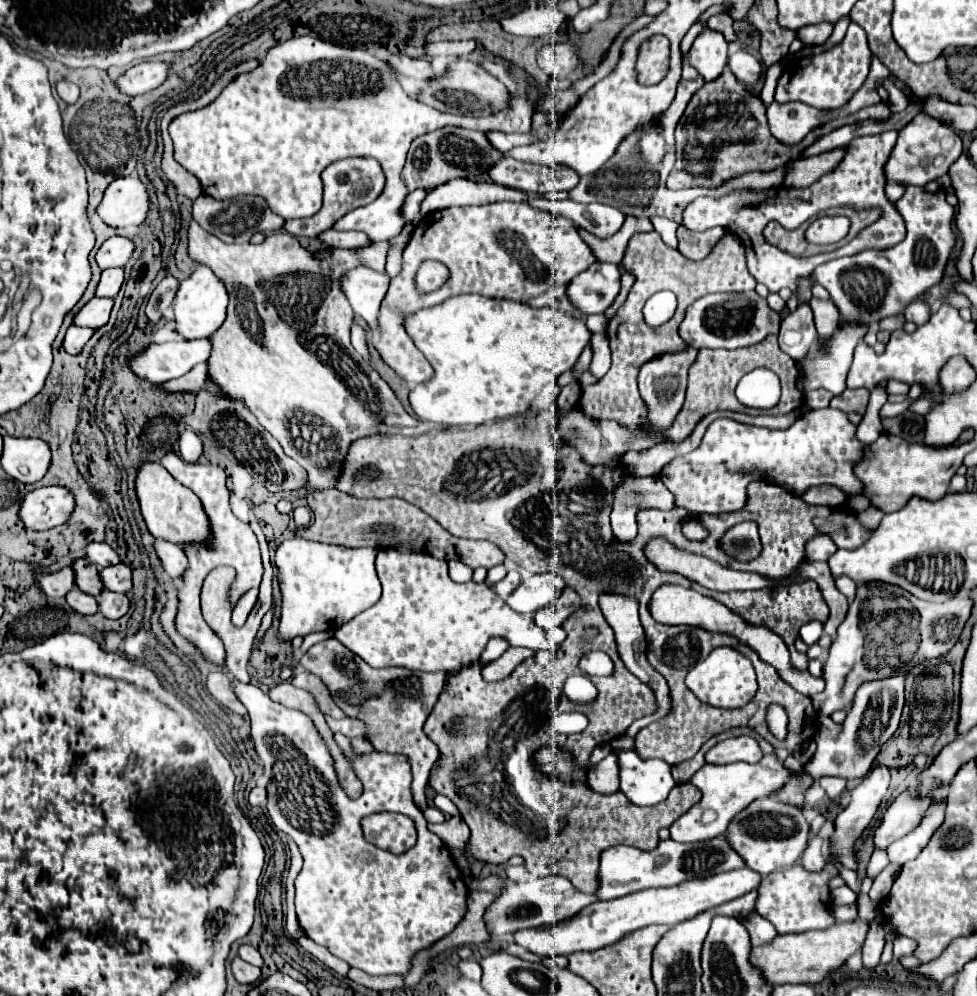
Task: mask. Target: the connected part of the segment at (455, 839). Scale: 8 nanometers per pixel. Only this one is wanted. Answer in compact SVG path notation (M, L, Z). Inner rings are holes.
M460 815L452 817L450 821L444 821L440 825L430 823L428 829L432 833L436 833L444 841L444 845L448 845L448 847L464 847L466 839L470 835L470 831L468 831L468 827L466 827L466 823L462 821Z

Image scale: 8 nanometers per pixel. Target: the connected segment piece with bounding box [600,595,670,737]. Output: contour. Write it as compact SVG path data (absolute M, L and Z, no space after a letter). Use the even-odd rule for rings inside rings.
M602 595L600 597L600 607L602 607L602 613L606 617L606 621L610 623L610 627L614 627L614 633L616 633L616 643L618 643L618 653L620 653L620 659L624 661L624 665L638 677L642 679L642 683L650 685L656 693L656 699L658 699L658 711L654 715L648 715L648 717L642 717L638 719L634 725L628 727L628 735L636 735L642 727L654 723L654 721L660 721L664 719L668 713L670 713L670 689L664 681L664 677L654 669L650 667L646 656L647 644L644 639L644 627L638 619L638 601L634 597L622 597L622 595Z

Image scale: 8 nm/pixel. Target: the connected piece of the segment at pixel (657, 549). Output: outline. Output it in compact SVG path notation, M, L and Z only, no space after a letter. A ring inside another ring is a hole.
M654 539L654 541L650 541L650 543L644 547L644 553L646 553L646 557L648 557L658 569L682 573L682 575L686 575L688 579L694 579L694 581L698 581L700 585L704 585L704 587L708 587L708 589L714 589L714 591L756 590L762 589L762 587L772 587L772 585L776 585L773 581L768 581L766 577L762 577L762 575L734 571L734 569L722 567L722 565L718 565L718 563L706 559L706 557L680 551L680 549L676 549L674 545L670 545L670 543L664 541L664 539Z

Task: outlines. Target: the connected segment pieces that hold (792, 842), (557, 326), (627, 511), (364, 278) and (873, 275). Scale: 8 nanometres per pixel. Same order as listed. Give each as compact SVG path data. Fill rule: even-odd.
M762 797L752 801L744 811L740 811L728 823L728 829L724 835L728 845L744 859L746 867L766 877L772 871L792 867L800 859L808 843L810 825L806 823L802 811L798 811L796 807L778 803L772 797Z
M474 293L456 295L456 297L450 297L450 299L446 299L444 303L436 305L436 307L418 309L416 313L404 317L404 327L406 327L406 333L410 335L410 339L414 341L414 345L424 353L424 357L434 367L434 379L430 383L416 385L410 391L410 405L412 405L414 413L416 415L426 415L426 419L434 421L434 423L454 423L454 425L482 425L482 423L492 421L492 419L508 419L508 417L524 413L530 407L530 401L540 393L540 389L544 385L556 381L564 371L572 369L572 365L576 363L576 359L580 357L580 353L584 351L584 347L590 343L590 337L592 337L592 333L588 331L588 327L584 325L584 321L572 317L570 313L562 313L562 311L556 311L556 309L550 309L550 307L534 309L534 307L530 307L526 303L508 301L508 299L494 299L494 297L474 295Z
M628 475L624 477L620 485L614 487L612 495L614 495L614 501L612 501L610 519L612 519L612 531L616 537L634 537L634 521L640 509L656 507L660 511L670 511L674 507L674 497L670 495L666 485L658 477L630 477Z
M368 267L352 269L346 279L342 279L342 289L350 299L354 315L360 315L376 335L380 303L388 291L386 273L376 273Z
M928 183L924 187L906 187L906 193L896 201L900 215L906 223L906 239L898 245L884 249L884 251L860 251L850 257L840 257L834 261L828 261L814 269L812 279L818 281L822 287L828 289L832 295L834 305L838 307L840 315L846 315L846 319L862 319L864 323L876 323L882 317L888 315L900 315L904 307L924 291L928 291L932 285L942 281L944 265L950 257L950 251L954 247L954 207L946 201L946 193L940 185Z

